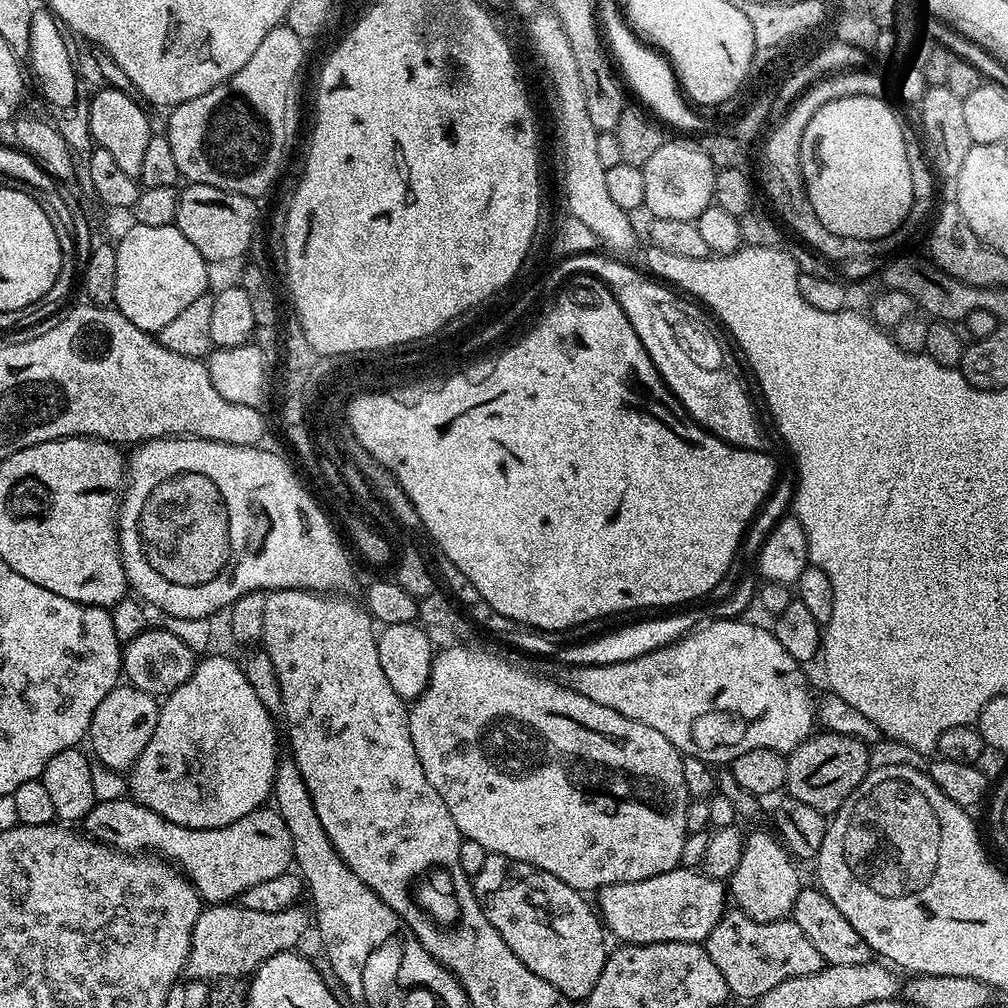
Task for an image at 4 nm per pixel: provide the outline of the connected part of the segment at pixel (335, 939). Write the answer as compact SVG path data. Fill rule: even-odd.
M290 758L281 759L276 765L272 796L276 811L290 830L295 867L307 891L308 888L312 891L312 904L316 907L314 924L324 939L324 956L332 967L332 976L348 992L358 994L358 964L364 964L362 974L368 978L368 968L374 966L374 962L404 962L406 966L416 966L406 970L408 980L426 980L426 962L430 962L432 955L421 946L408 923L394 909L386 906L378 894L369 890L366 882L362 882L346 862L342 862L330 838L326 838L326 830L322 830L318 814L314 814L314 802L306 790L306 782L302 782L298 766ZM418 966L424 968L418 970Z

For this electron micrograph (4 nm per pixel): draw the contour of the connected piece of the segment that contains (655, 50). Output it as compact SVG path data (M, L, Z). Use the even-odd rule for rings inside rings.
M623 11L609 14L608 28L606 24L606 40L618 68L618 63L620 63L619 71L622 76L622 71L624 71L623 79L627 87L631 91L633 88L640 95L639 103L647 111L663 121L665 125L673 124L676 128L685 128L686 131L698 132L697 134L709 131L707 118L713 115L714 110L711 106L702 104L704 100L693 96L693 92L687 89L683 79L679 77L671 52L639 35L635 31L634 24L628 20Z

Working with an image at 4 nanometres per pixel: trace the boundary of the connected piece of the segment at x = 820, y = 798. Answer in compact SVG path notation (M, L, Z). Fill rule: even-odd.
M821 733L808 737L787 755L787 782L784 788L791 799L805 802L825 816L830 816L864 781L872 766L871 751L864 741L853 736Z

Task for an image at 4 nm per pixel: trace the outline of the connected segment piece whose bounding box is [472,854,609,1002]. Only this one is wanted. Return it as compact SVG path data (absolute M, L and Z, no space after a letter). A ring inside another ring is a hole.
M489 854L482 862L482 870L472 880L472 890L480 908L486 914L490 926L502 934L502 942L514 950L514 954L538 978L546 978L550 986L559 990L569 1002L587 1001L602 974L602 966L608 961L609 949L604 948L606 929L598 915L597 909L587 904L585 897L576 892L566 882L554 874L533 864L517 864L504 856Z

